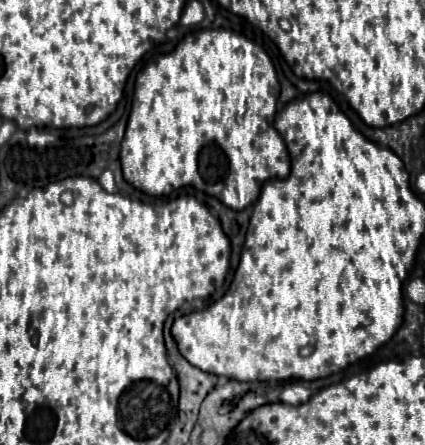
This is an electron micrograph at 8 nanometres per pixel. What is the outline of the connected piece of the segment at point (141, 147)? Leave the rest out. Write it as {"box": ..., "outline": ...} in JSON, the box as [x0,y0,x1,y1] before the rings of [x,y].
{"box":[120,30,290,210],"outline":[[[198,30],[188,34],[178,48],[150,62],[136,80],[132,112],[124,134],[120,162],[124,180],[148,196],[168,196],[172,188],[194,186],[218,198],[232,210],[254,204],[268,180],[290,174],[290,156],[274,128],[276,70],[270,56],[248,38],[230,30]]]}

